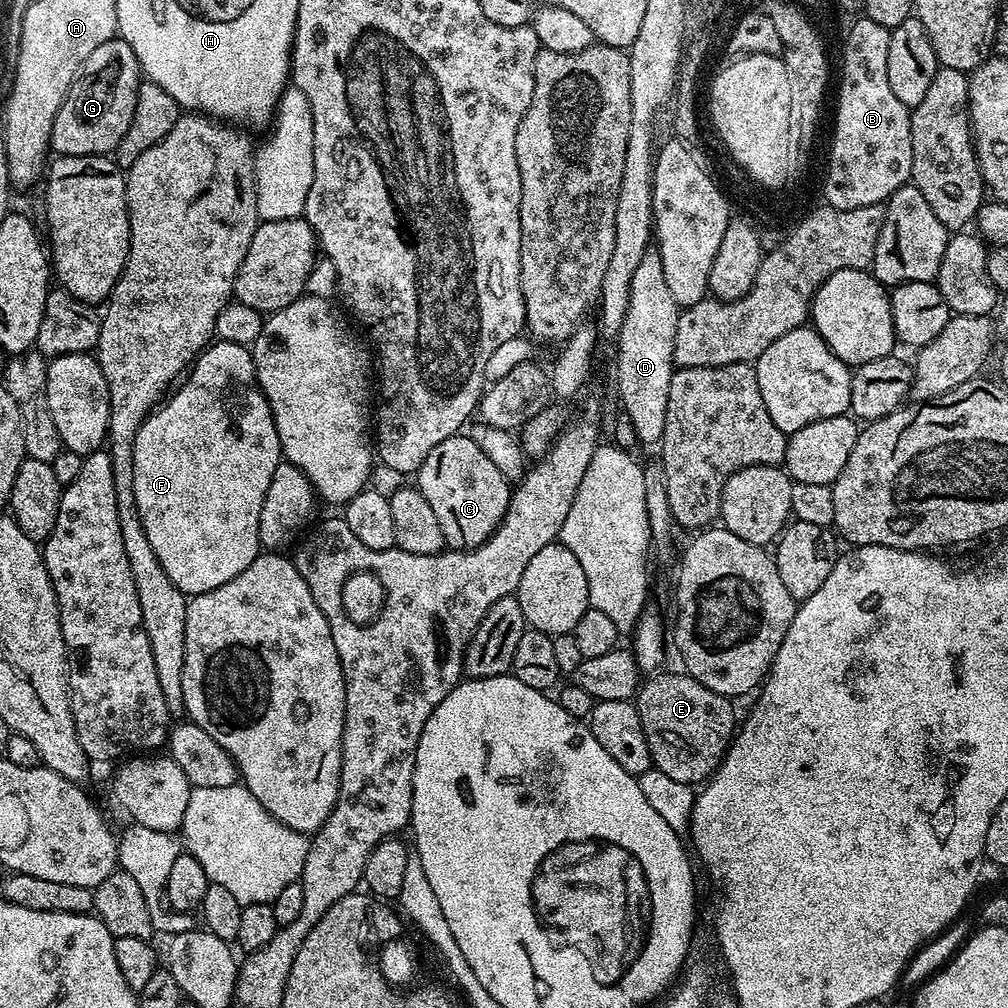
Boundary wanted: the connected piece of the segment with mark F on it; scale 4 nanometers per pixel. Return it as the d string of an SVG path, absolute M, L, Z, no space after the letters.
M217 339L197 356L183 383L144 419L134 438L134 498L138 502L138 514L142 518L146 538L150 538L150 546L154 546L154 554L158 554L158 562L162 562L162 570L166 570L170 582L174 582L174 586L178 586L178 590L182 590L185 596L191 598L222 586L222 582L230 582L234 574L242 574L242 570L246 570L246 566L250 566L250 562L254 562L254 558L260 555L262 547L259 540L259 518L262 504L266 490L270 487L270 478L281 461L278 430L274 426L274 418L264 391L256 382L256 367L251 351L243 344Z

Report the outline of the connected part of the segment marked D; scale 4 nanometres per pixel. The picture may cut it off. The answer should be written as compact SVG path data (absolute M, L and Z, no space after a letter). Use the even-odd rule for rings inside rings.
M650 250L638 262L634 278L630 278L630 306L626 306L626 322L614 341L616 347L616 392L620 395L623 415L634 422L637 441L641 445L659 445L666 426L666 402L670 398L670 378L674 371L674 334L682 309L674 302L662 274L659 251Z

